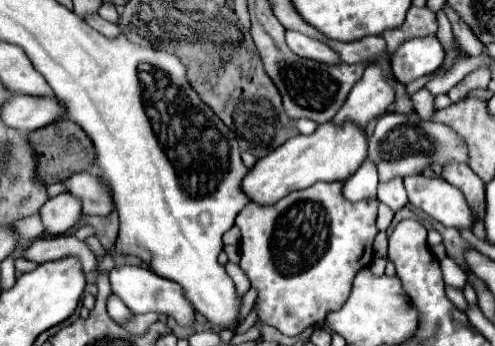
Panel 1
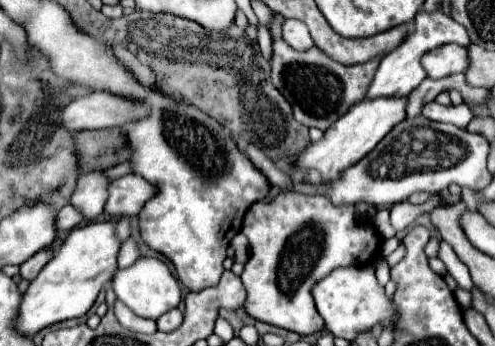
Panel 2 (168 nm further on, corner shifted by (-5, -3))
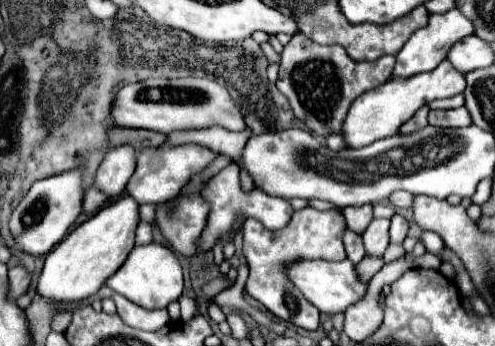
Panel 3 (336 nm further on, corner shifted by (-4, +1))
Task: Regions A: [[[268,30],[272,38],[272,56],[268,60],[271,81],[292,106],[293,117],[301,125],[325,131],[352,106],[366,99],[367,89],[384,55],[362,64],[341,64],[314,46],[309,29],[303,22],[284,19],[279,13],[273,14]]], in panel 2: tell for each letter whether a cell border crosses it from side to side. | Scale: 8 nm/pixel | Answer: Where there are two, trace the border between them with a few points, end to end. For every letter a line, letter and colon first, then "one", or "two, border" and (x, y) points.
A: two, border (284, 19), (281, 26), (281, 34), (294, 49), (306, 50), (313, 44)

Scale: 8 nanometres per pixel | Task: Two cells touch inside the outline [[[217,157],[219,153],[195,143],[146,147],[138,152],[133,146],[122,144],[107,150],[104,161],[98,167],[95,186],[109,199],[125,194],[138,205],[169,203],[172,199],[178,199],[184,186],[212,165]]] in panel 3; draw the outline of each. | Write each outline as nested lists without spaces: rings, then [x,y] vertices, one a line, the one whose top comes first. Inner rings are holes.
[[[195,143],[143,148],[137,152],[136,170],[129,179],[124,194],[133,198],[138,205],[169,203],[172,199],[178,199],[184,186],[212,165],[217,157],[219,153]]]
[[[128,144],[107,150],[104,161],[98,167],[95,186],[109,199],[120,197],[134,174],[137,166],[137,152]]]

